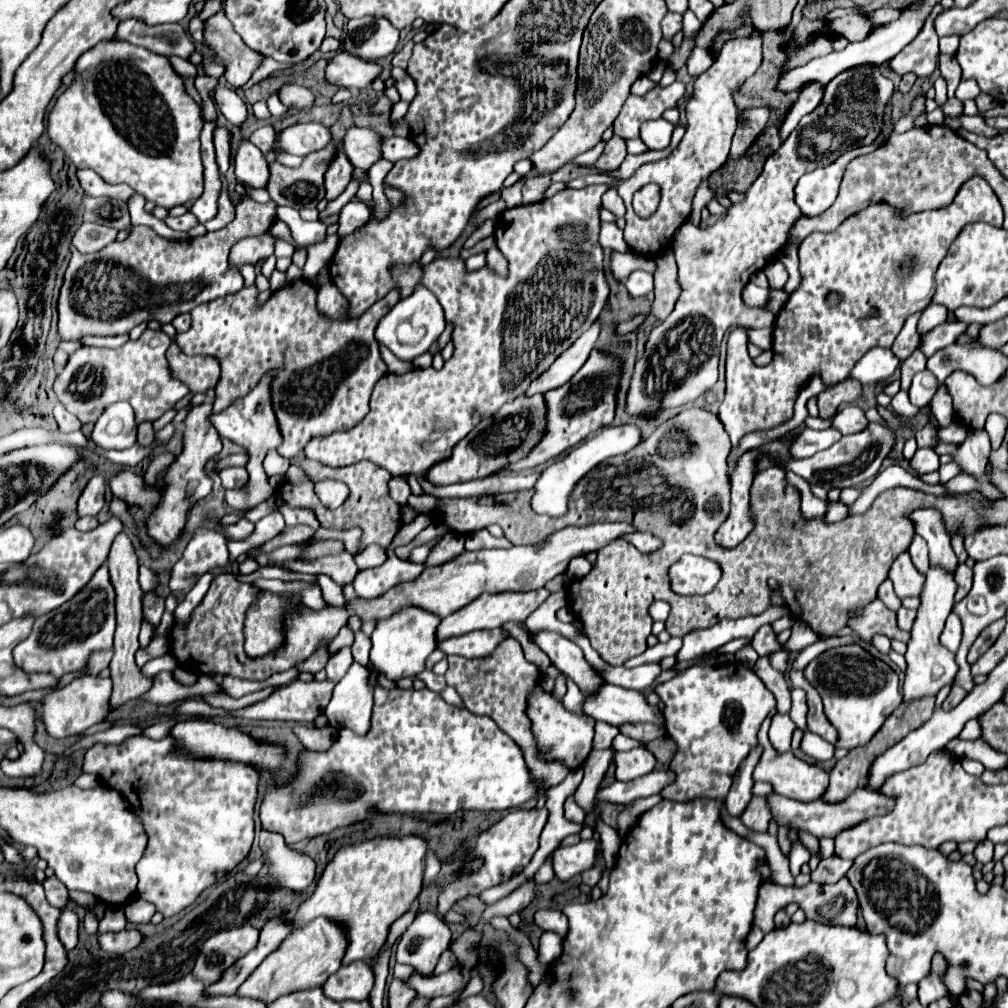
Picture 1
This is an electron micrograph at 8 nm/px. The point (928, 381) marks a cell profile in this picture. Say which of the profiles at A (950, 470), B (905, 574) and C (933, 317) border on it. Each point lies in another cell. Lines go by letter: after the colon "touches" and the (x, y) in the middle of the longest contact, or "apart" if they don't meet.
A: apart
B: apart
C: apart

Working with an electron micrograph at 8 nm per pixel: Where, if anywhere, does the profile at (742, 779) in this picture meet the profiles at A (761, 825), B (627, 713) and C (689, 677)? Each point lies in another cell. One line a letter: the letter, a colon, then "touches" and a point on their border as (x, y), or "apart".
A: touches (746, 806)
B: apart
C: touches (738, 768)

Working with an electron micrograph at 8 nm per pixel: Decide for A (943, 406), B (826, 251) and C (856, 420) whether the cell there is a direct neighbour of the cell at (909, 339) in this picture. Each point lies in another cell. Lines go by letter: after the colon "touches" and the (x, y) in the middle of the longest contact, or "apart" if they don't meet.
A: apart
B: touches (903, 327)
C: apart

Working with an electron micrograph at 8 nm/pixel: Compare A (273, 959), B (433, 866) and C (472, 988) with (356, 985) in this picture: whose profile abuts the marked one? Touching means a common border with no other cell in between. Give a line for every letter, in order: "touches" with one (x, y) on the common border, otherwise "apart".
A: touches (331, 975)
B: apart
C: apart

